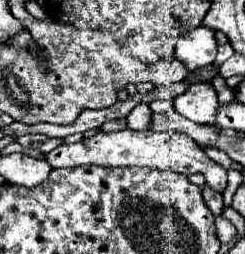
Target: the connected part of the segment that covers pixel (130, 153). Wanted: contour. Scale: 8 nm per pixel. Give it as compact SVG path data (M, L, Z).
M110 132L110 134L96 134L92 138L84 138L78 144L62 144L50 154L46 154L46 160L52 164L52 168L64 168L64 166L84 166L84 164L100 164L100 166L148 166L158 170L170 170L170 164L174 164L174 170L178 174L202 174L206 178L206 186L210 186L214 192L224 194L226 190L226 170L212 162L204 150L182 132Z

